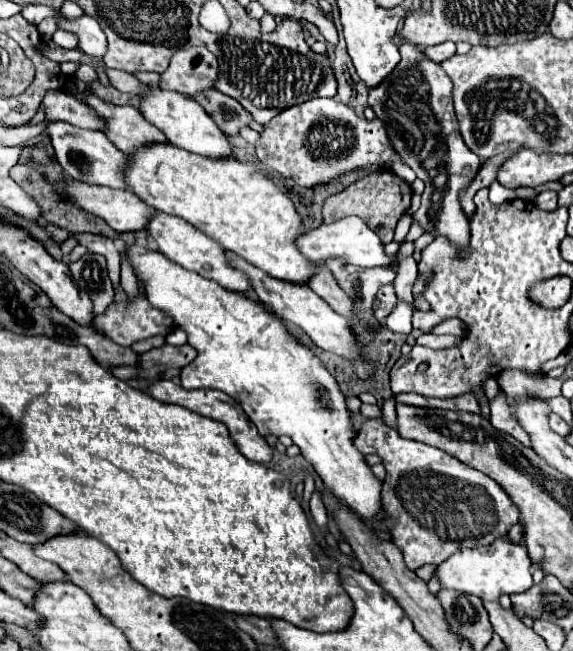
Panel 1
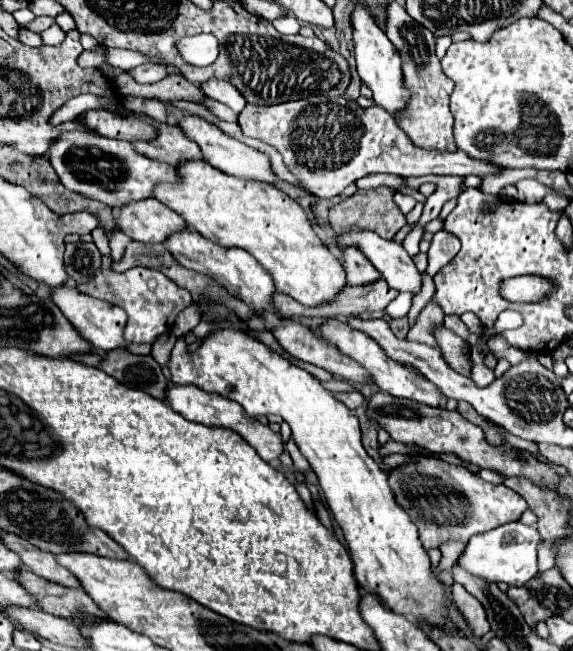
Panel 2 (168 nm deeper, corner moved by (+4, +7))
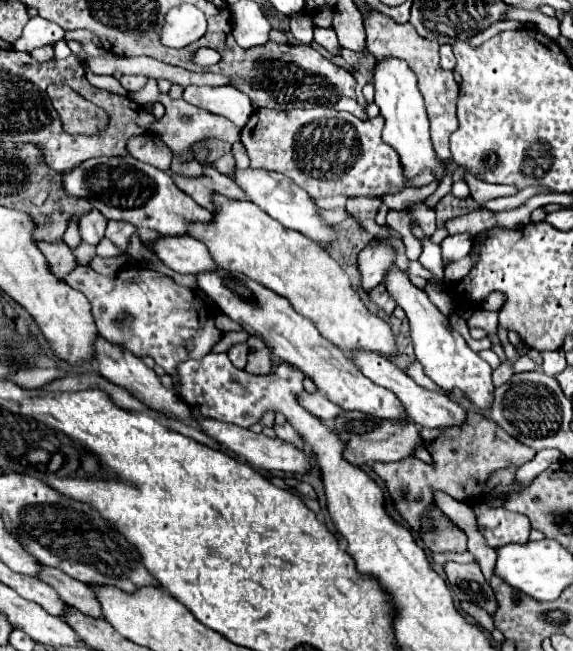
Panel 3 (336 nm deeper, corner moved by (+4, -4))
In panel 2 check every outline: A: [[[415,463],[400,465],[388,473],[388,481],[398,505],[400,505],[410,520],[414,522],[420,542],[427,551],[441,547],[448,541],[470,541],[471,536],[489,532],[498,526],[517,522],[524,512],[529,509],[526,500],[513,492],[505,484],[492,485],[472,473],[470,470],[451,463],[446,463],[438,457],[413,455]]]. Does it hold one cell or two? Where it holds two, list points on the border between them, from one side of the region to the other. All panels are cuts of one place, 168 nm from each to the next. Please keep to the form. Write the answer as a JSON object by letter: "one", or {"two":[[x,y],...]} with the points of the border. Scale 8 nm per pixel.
{"A":"one"}

